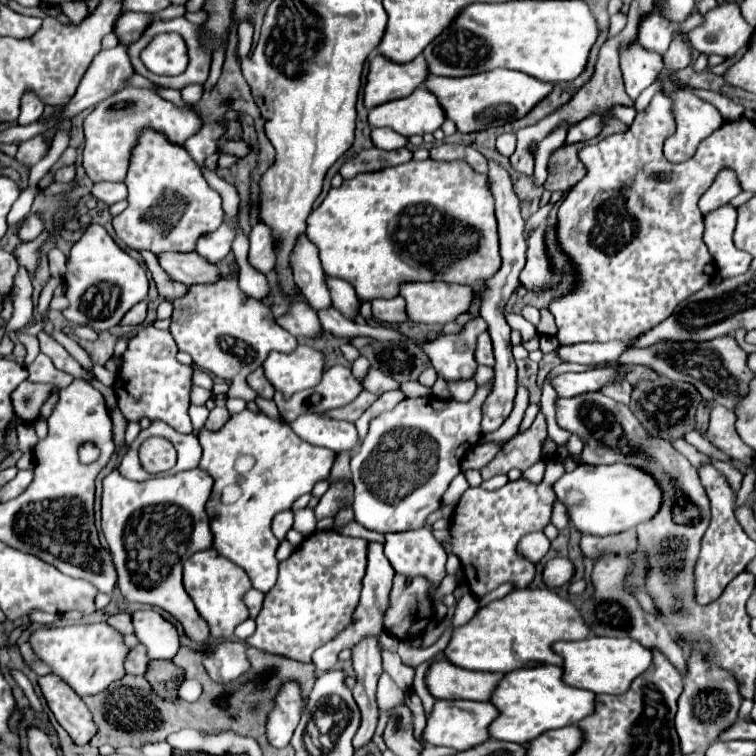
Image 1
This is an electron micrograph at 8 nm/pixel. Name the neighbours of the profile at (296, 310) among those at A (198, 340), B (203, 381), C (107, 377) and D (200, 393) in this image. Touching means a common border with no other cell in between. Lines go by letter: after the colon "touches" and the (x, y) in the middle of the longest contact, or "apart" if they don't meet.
A: touches (284, 329)
B: apart
C: apart
D: apart

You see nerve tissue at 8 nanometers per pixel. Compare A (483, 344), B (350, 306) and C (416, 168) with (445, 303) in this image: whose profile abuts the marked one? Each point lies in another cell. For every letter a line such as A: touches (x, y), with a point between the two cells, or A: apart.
A: apart
B: apart
C: touches (432, 281)

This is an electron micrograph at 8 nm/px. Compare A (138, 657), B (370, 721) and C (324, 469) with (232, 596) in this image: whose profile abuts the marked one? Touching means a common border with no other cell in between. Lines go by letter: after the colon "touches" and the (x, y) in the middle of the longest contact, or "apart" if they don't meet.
A: apart
B: apart
C: touches (234, 563)

